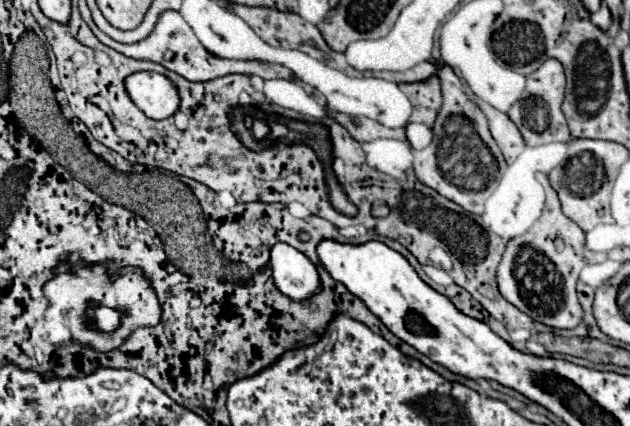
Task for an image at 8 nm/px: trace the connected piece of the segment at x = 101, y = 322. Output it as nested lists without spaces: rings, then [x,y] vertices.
[[[96,308],[96,310],[88,310],[88,314],[92,314],[92,316],[94,316],[94,320],[96,320],[96,328],[100,328],[100,330],[110,332],[110,330],[118,328],[120,314],[118,314],[118,312],[114,312],[114,310],[110,310],[110,308]]]

